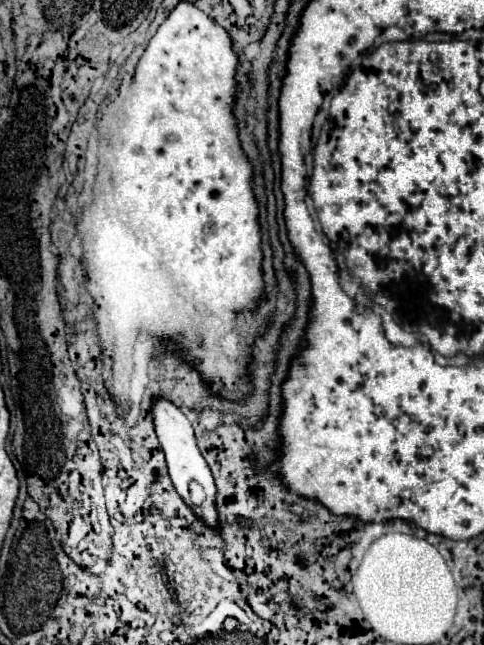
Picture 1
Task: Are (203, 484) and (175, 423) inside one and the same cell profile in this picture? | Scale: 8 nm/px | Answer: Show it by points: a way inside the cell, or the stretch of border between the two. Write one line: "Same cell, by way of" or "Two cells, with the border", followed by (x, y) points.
Same cell, by way of (187, 454)

